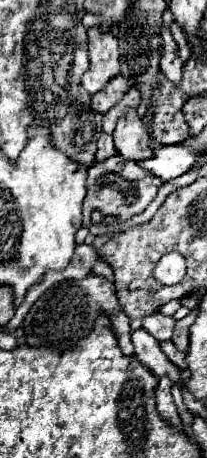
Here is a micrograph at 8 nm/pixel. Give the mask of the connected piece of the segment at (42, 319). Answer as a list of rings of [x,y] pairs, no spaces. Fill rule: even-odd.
[[[89,273],[85,279],[69,279],[63,283],[53,285],[47,289],[29,309],[23,321],[25,339],[29,347],[59,347],[59,349],[71,349],[79,345],[83,337],[87,337],[93,329],[93,323],[99,315],[107,315],[111,321],[111,327],[117,335],[119,347],[127,357],[135,357],[135,349],[131,343],[131,327],[129,317],[123,313],[117,295],[115,285],[95,273]]]

